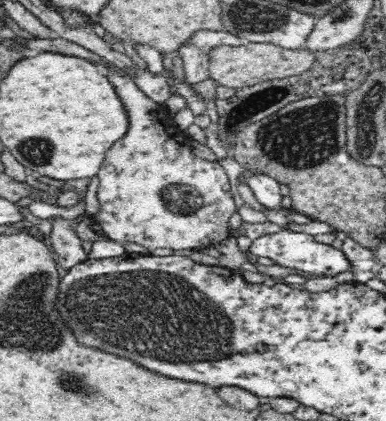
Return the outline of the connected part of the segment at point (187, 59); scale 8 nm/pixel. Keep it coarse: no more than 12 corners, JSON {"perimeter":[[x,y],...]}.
{"perimeter":[[197,31],[177,48],[187,85],[209,79],[209,52],[241,38]]}

